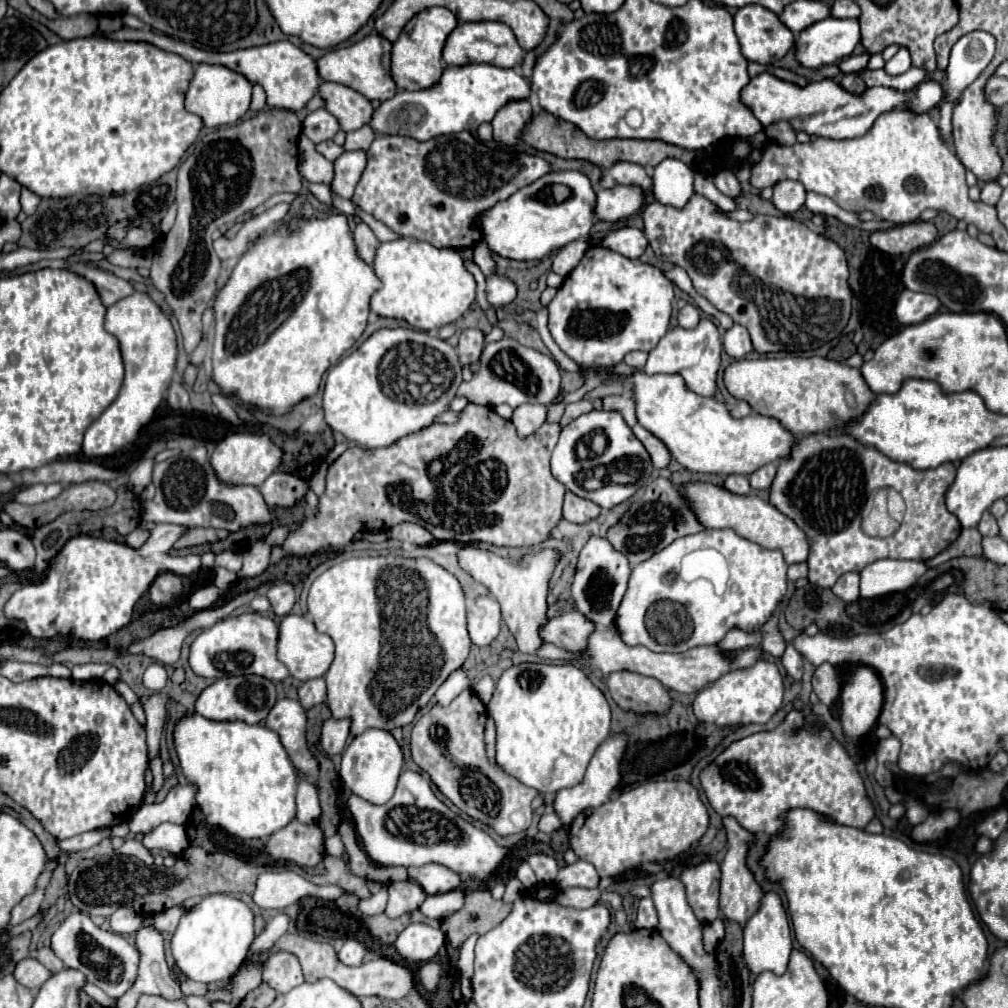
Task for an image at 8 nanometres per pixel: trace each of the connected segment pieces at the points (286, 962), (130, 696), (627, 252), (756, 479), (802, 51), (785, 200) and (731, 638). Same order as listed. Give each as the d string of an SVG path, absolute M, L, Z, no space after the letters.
M277 950L271 952L263 962L263 982L279 994L285 994L303 982L301 964L295 954Z
M117 682L113 688L115 688L123 698L125 698L125 702L127 702L129 706L133 706L133 704L137 704L137 702L139 702L137 694L135 694L135 692L125 684L125 682Z
M625 226L619 230L611 230L605 238L601 238L601 242L597 246L609 248L627 258L639 258L647 248L647 238L639 228Z
M769 462L769 466L761 466L761 470L755 470L751 476L749 476L749 482L751 482L751 488L755 490L767 490L775 478L775 468L777 464L775 462Z
M825 18L805 28L795 40L795 56L805 68L837 64L859 44L859 20Z
M783 180L779 184L773 186L773 204L777 210L781 210L783 214L793 214L797 212L803 202L805 202L805 188L801 182L797 180Z
M731 630L727 636L719 642L723 650L739 650L739 648L749 648L749 646L759 646L761 644L761 634L749 634L743 630Z

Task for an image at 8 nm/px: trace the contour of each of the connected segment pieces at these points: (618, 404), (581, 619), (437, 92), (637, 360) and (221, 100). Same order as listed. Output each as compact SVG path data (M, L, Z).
M611 395L603 398L603 409L607 411L618 411L627 422L629 427L637 423L635 412L635 401L633 398L623 395Z
M575 610L565 612L559 618L551 618L541 630L541 636L545 642L553 642L571 654L585 654L585 642L589 642L589 634L593 634L593 630L593 622Z
M469 64L461 68L447 66L439 84L419 92L399 90L393 98L381 102L381 106L375 108L371 126L377 134L399 134L415 140L431 140L461 130L475 132L479 124L491 122L493 114L497 114L505 102L517 102L529 96L531 82L515 70L497 68L493 64Z
M629 352L625 356L625 364L635 370L641 370L645 366L645 358L647 358L647 352Z
M197 64L191 86L187 90L185 108L189 112L201 116L203 124L209 126L209 128L235 124L237 120L241 120L247 114L249 104L251 104L251 92L253 92L253 86L245 76L233 72L233 70L225 68L225 66Z

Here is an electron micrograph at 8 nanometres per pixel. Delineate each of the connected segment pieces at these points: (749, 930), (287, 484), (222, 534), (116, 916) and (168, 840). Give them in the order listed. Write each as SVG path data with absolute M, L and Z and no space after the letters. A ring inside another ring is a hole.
M767 892L763 896L761 908L747 922L743 936L745 936L745 962L753 974L761 974L765 970L769 970L773 974L785 974L785 966L789 966L789 954L793 952L793 940L791 940L789 920L787 920L779 894Z
M275 472L259 486L259 490L271 508L293 508L297 502L305 500L309 486L309 480L285 472Z
M189 526L187 532L175 542L175 548L187 548L187 546L195 546L195 544L215 542L215 540L221 540L221 538L227 538L227 536L229 536L227 530L213 530L213 528Z
M117 908L109 918L111 930L117 934L133 934L141 926L141 916L129 908Z
M163 822L159 828L155 828L151 834L147 834L143 838L143 846L145 848L161 848L161 850L169 850L169 852L177 854L189 846L189 840L187 840L183 826Z

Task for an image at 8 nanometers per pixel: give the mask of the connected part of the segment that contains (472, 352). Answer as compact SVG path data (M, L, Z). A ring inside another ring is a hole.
M463 330L459 338L459 360L463 366L469 366L473 372L477 370L477 362L481 360L481 350L485 348L485 334L481 330Z

